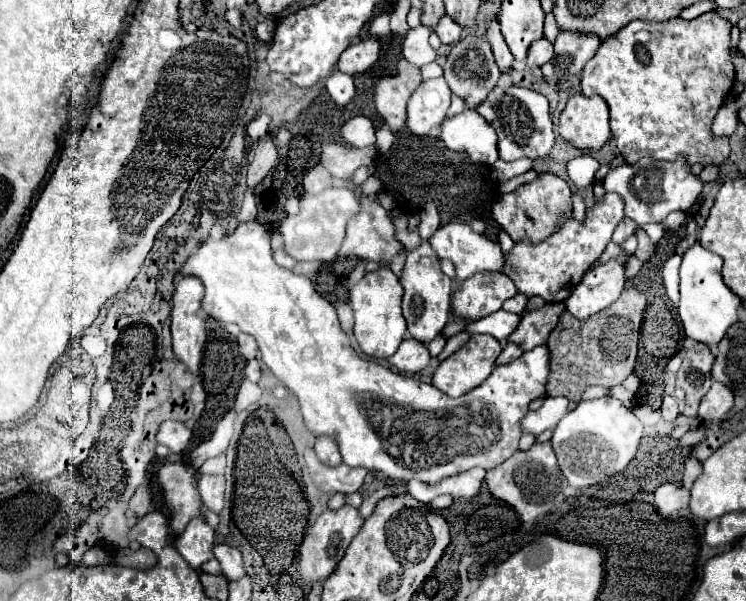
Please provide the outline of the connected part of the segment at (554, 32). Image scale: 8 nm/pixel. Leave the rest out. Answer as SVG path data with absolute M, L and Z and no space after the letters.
M549 13L549 15L545 17L545 39L555 41L555 37L557 37L557 35L559 35L559 25L557 25L555 17Z

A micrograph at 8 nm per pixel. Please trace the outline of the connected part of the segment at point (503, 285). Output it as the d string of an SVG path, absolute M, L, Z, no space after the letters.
M477 273L453 293L451 315L455 319L479 321L501 309L503 301L517 295L513 281L503 273Z

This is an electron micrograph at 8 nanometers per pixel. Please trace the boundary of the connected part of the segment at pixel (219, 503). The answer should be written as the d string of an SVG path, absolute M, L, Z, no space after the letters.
M201 475L199 493L203 503L219 513L223 509L223 493L225 493L225 477L223 475Z

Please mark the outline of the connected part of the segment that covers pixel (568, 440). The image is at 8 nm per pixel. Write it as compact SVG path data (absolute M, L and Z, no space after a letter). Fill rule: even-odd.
M601 397L593 401L581 401L573 411L563 416L559 425L555 427L551 443L559 459L559 467L563 475L567 477L569 485L577 489L585 489L585 487L601 483L603 479L619 471L625 471L631 459L637 455L637 447L642 437L643 425L637 421L633 408L625 407L615 397ZM587 435L599 435L599 437L593 437L595 447L587 443Z

